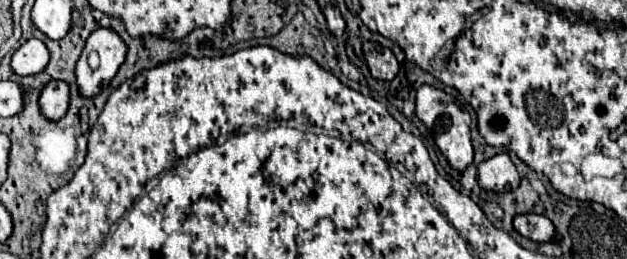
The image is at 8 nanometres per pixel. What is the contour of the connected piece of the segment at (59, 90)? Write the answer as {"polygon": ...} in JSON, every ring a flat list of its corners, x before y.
{"polygon":[[49,81,39,97,39,105,47,119,59,121,69,109,69,85,65,81]]}

